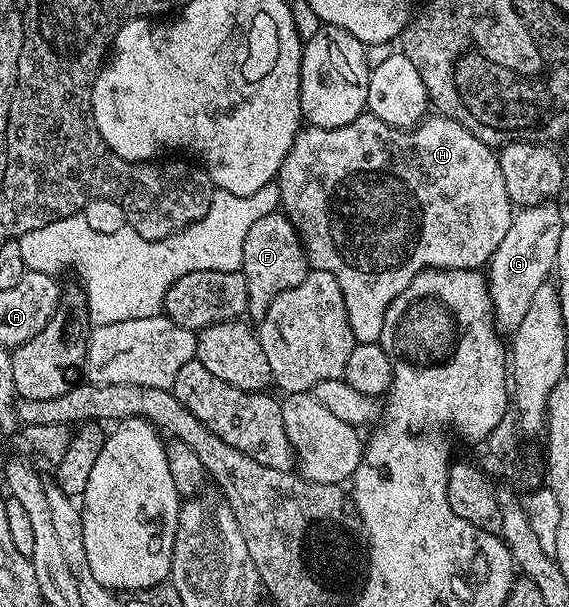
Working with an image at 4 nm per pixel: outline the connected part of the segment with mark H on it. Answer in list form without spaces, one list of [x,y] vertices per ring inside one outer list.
[[[370,112],[361,113],[344,127],[323,128],[304,125],[280,166],[277,181],[282,213],[291,219],[291,223],[299,231],[303,247],[307,250],[308,263],[316,270],[329,272],[337,280],[337,284],[341,284],[341,296],[345,296],[349,326],[353,328],[356,343],[373,344],[379,341],[389,304],[393,304],[393,300],[397,300],[397,296],[401,296],[401,292],[409,288],[413,278],[422,270],[479,270],[486,267],[493,252],[497,252],[497,244],[505,240],[505,232],[509,232],[509,224],[513,217],[513,203],[509,192],[505,192],[505,176],[501,176],[498,153],[481,140],[477,140],[477,136],[473,136],[473,132],[469,132],[469,128],[465,128],[457,120],[442,116],[428,116],[410,130],[399,130],[395,126],[385,124],[385,120],[377,120],[377,116]]]

